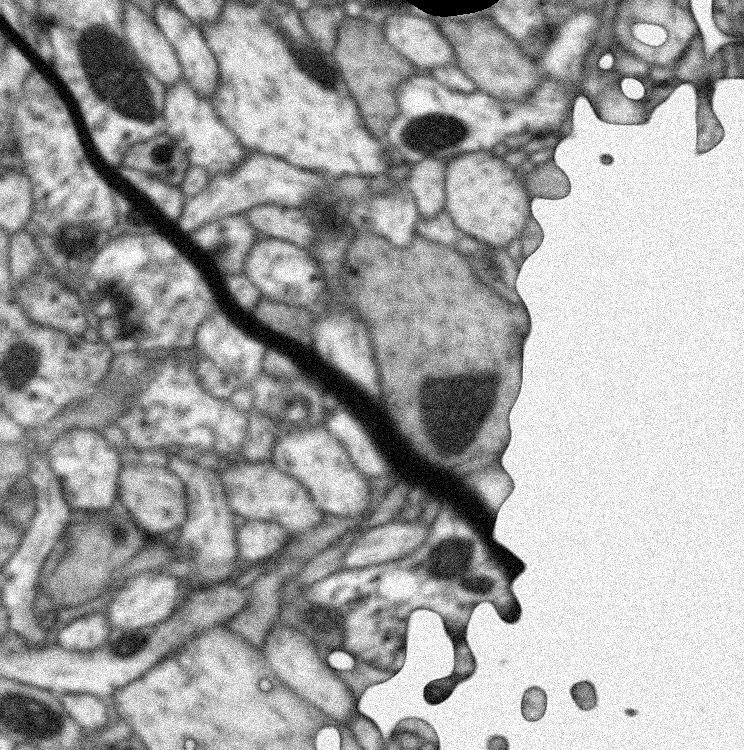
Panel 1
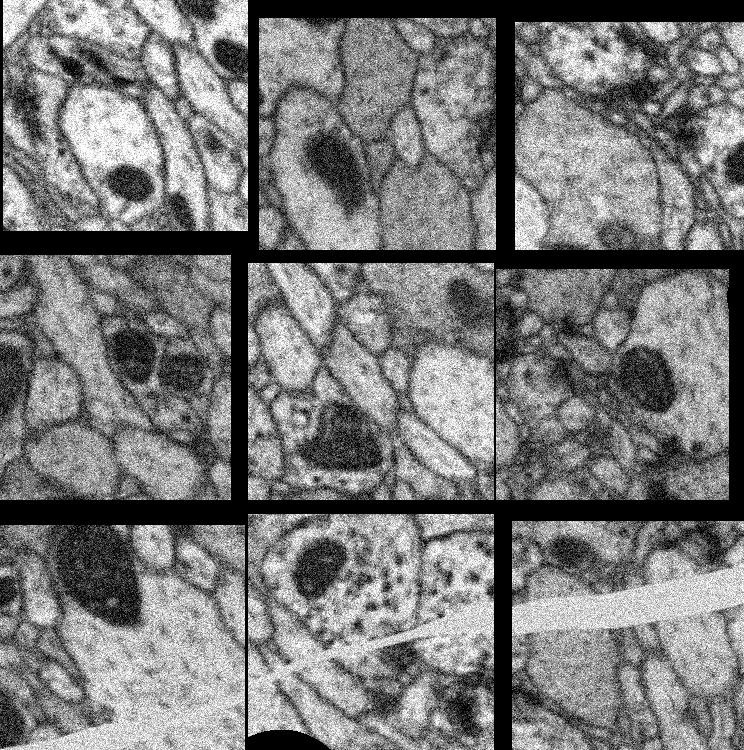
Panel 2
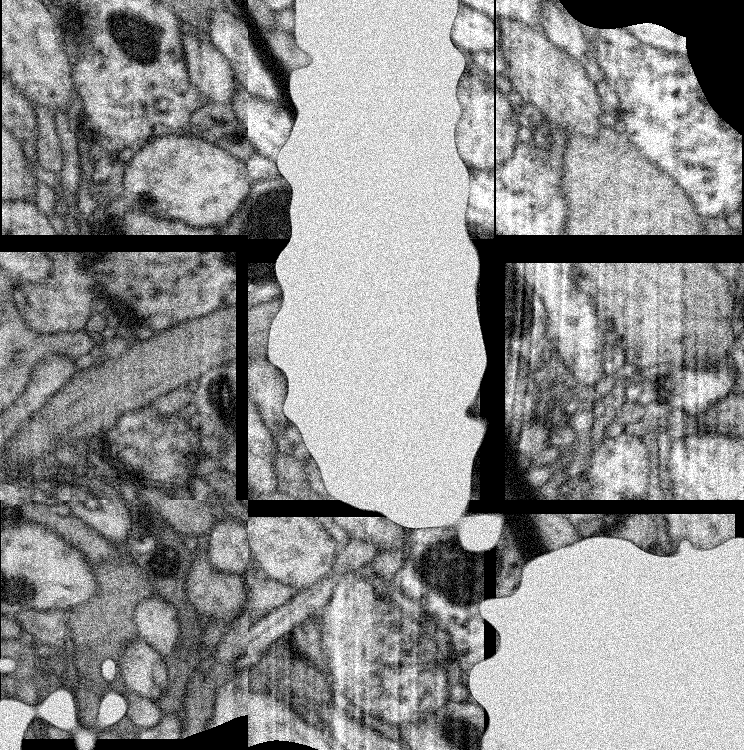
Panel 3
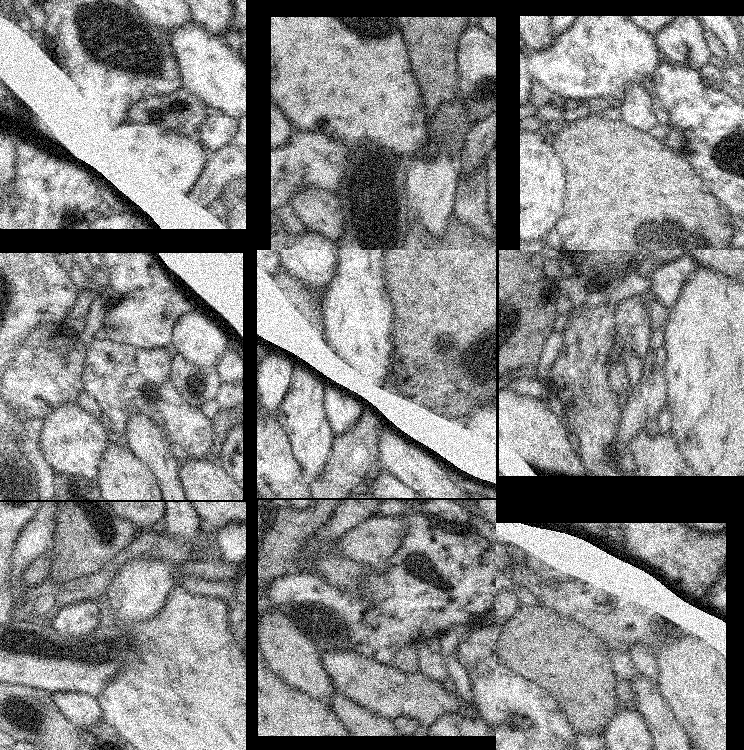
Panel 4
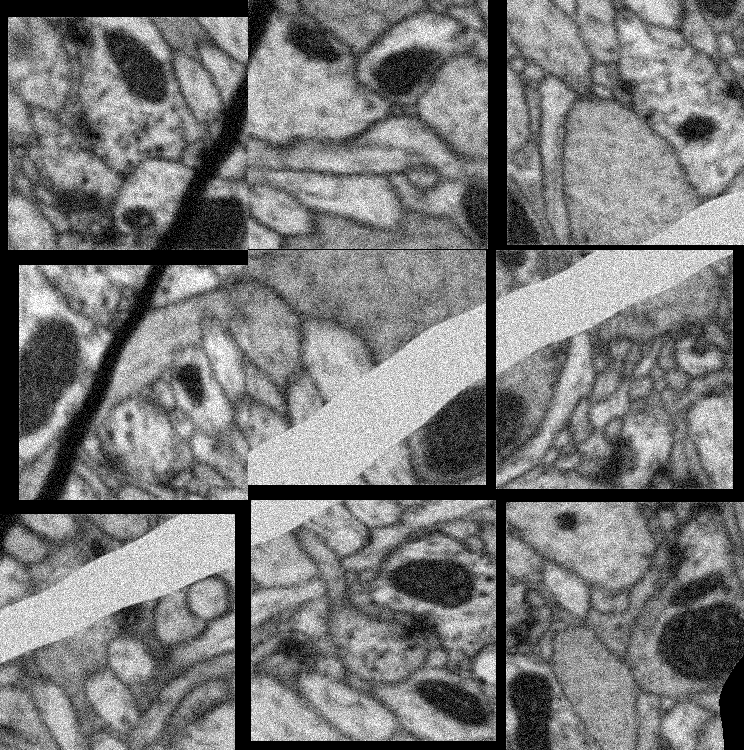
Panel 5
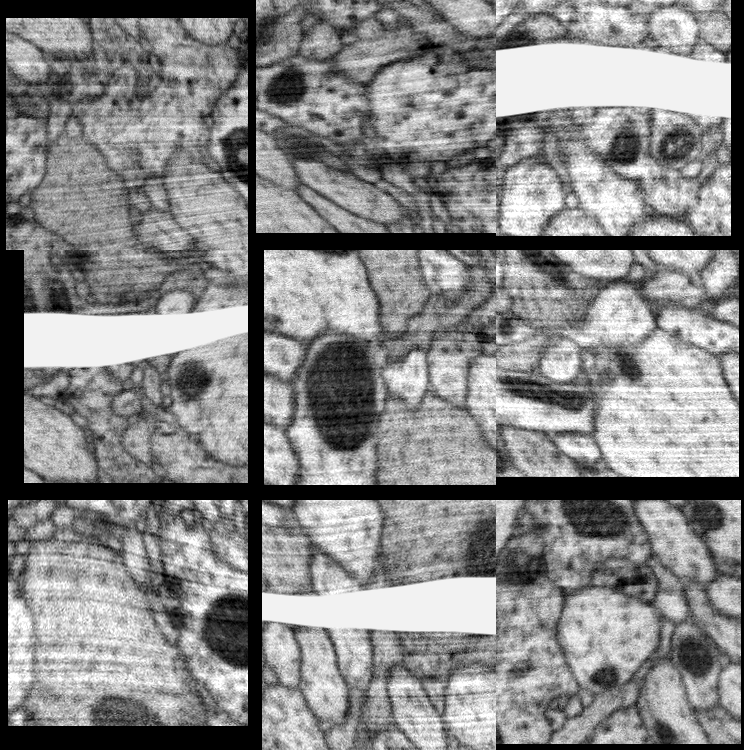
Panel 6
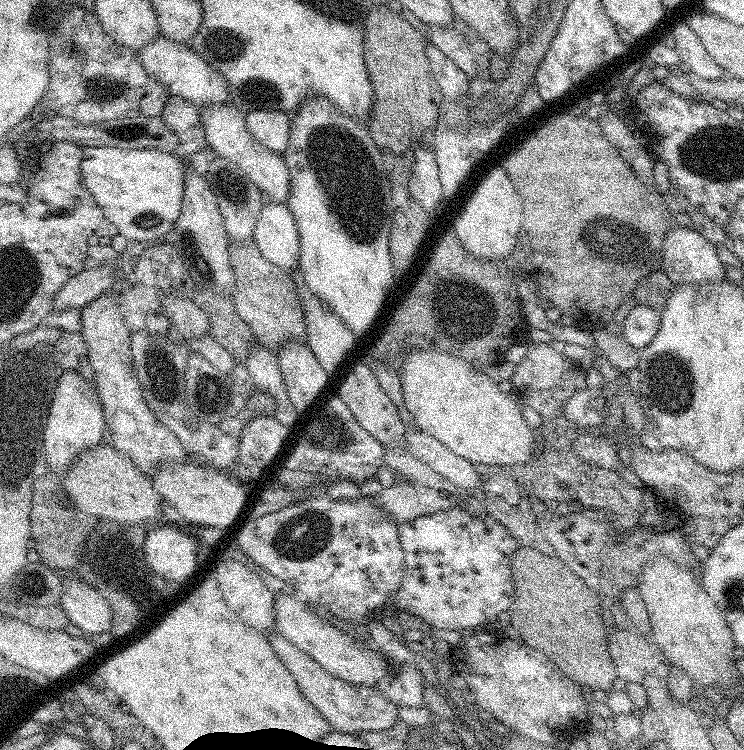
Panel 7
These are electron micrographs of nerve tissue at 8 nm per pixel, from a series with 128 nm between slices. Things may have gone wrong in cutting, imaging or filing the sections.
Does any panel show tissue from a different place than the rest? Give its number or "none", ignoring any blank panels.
none

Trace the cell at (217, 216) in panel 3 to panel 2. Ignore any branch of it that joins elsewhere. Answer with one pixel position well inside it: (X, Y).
(123, 158)

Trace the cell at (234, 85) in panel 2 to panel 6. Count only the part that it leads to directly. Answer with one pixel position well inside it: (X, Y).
(734, 596)

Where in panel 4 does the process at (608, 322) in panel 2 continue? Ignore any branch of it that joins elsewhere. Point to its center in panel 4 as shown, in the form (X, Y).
(665, 282)

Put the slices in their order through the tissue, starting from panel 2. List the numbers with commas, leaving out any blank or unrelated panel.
2, 7, 6, 4, 1, 5, 3

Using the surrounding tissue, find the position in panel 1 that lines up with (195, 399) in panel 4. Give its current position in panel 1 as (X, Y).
(225, 392)

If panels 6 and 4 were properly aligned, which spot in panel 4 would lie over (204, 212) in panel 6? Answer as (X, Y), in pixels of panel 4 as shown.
(682, 669)

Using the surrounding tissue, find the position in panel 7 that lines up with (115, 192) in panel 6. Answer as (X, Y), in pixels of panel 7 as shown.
(600, 619)

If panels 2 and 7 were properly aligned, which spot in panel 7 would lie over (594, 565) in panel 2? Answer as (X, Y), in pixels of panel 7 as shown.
(575, 548)

